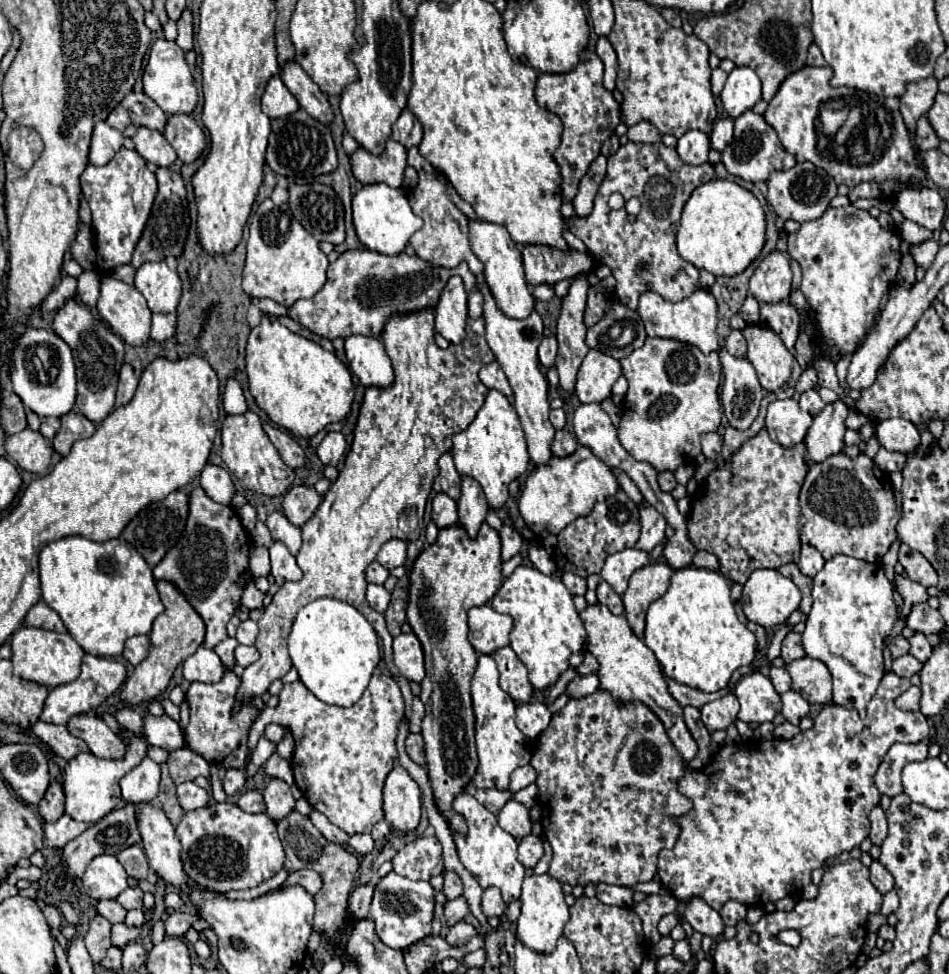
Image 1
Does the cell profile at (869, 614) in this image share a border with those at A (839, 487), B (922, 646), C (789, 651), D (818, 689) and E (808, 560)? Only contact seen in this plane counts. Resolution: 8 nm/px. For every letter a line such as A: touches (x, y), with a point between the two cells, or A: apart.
A: touches (854, 557)
B: apart
C: touches (802, 645)
D: touches (826, 669)
E: touches (821, 568)

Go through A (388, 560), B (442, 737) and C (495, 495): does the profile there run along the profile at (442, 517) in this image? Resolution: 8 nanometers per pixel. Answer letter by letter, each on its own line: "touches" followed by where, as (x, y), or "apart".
A: apart
B: touches (448, 526)
C: apart

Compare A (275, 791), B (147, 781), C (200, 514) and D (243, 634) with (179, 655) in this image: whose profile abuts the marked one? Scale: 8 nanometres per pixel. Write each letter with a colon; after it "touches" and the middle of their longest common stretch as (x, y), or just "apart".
A: apart
B: apart
C: touches (189, 604)
D: apart

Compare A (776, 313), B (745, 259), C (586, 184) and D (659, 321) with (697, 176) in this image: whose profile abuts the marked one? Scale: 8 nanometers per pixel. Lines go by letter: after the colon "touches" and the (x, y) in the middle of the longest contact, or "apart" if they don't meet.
A: apart
B: touches (679, 223)
C: touches (596, 194)
D: touches (665, 298)

